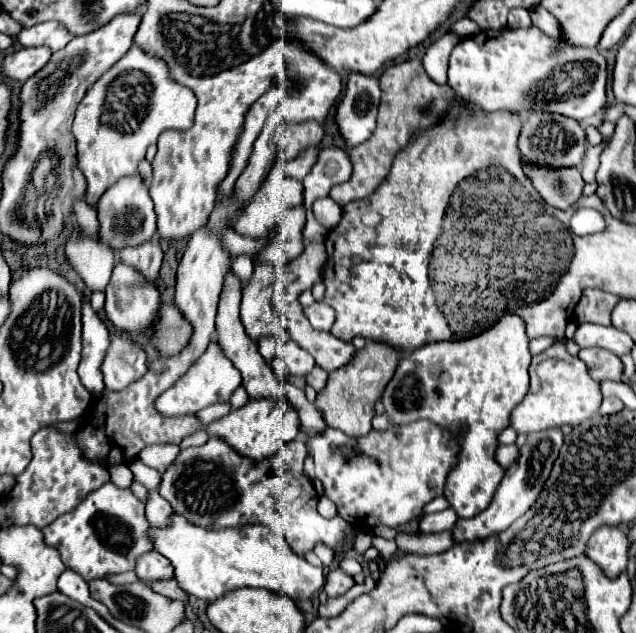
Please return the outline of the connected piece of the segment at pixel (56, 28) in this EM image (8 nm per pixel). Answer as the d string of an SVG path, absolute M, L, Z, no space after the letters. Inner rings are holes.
M45 21L45 23L33 25L29 29L21 29L17 33L17 41L23 47L45 45L51 51L57 51L57 49L65 47L65 43L69 43L69 39L73 39L73 37L67 35L65 27L61 27L61 23L57 23L57 21Z

